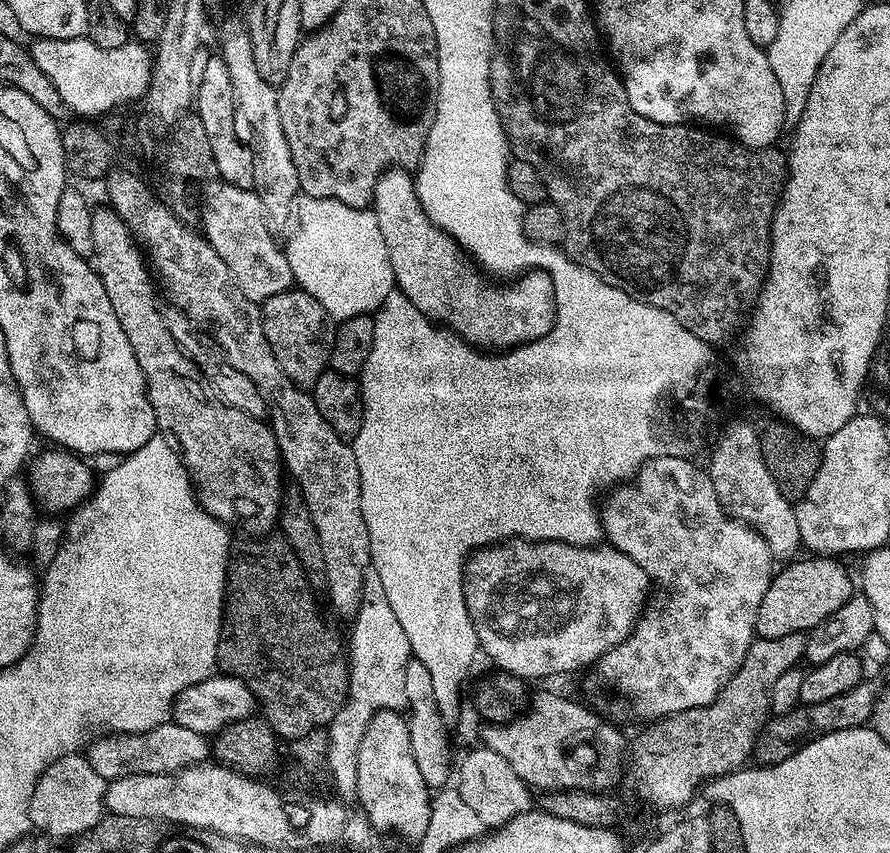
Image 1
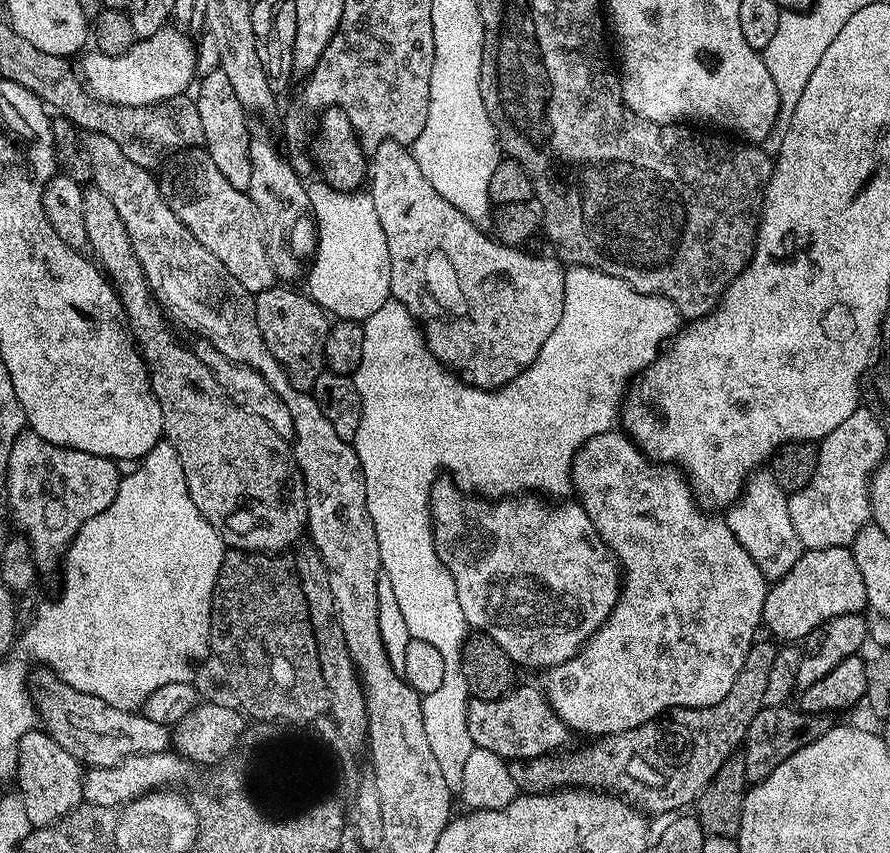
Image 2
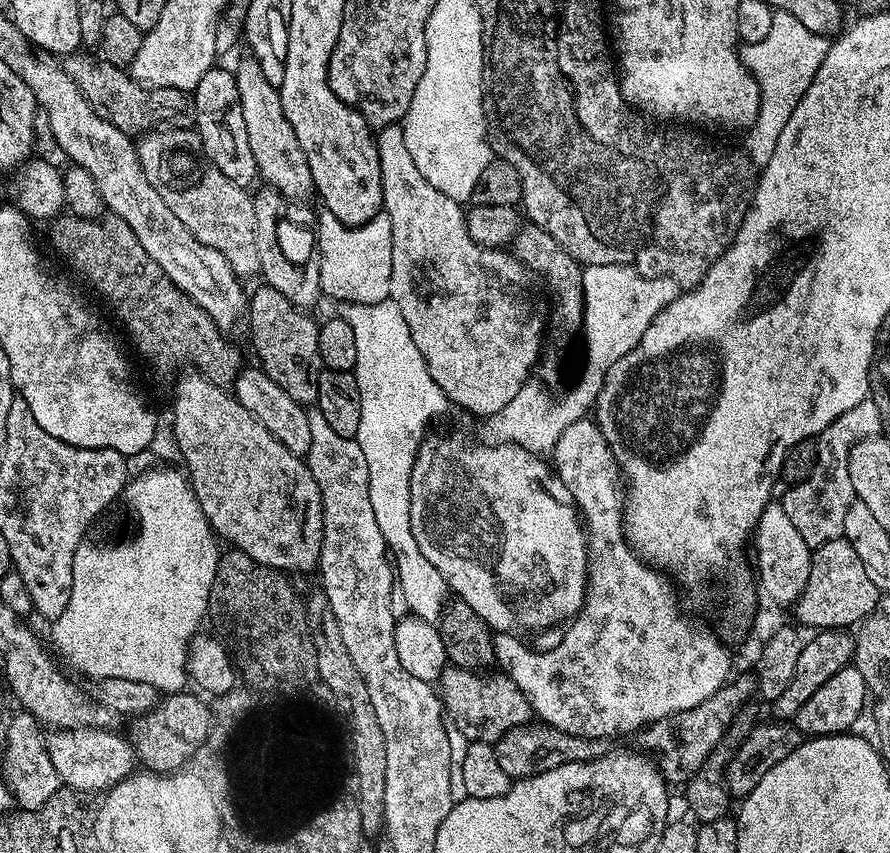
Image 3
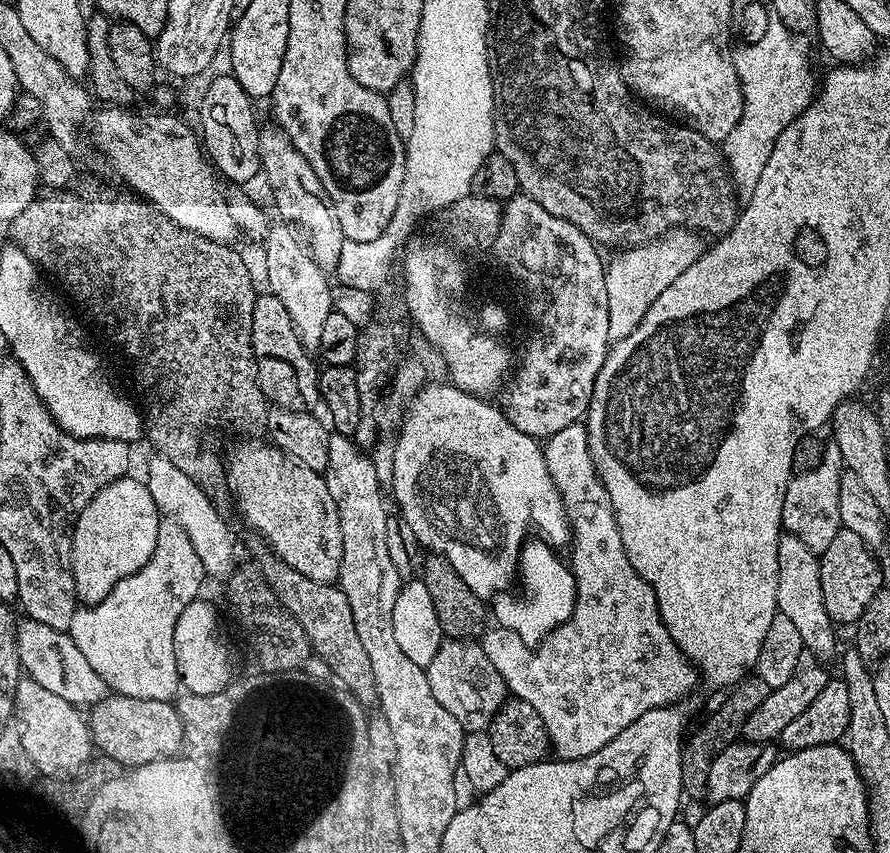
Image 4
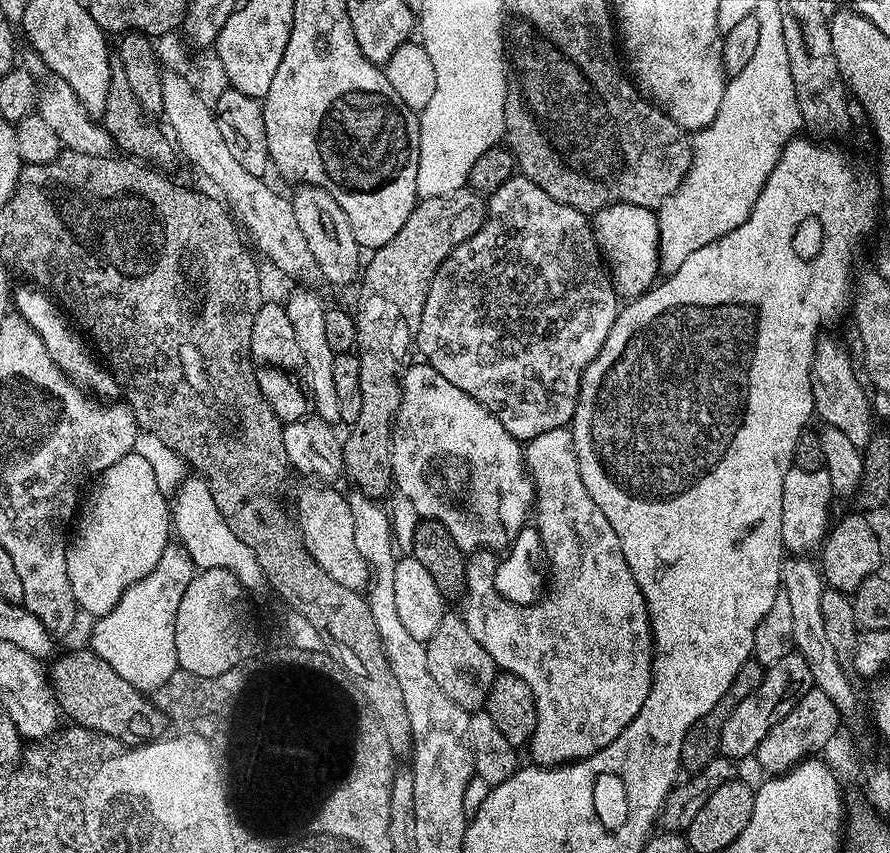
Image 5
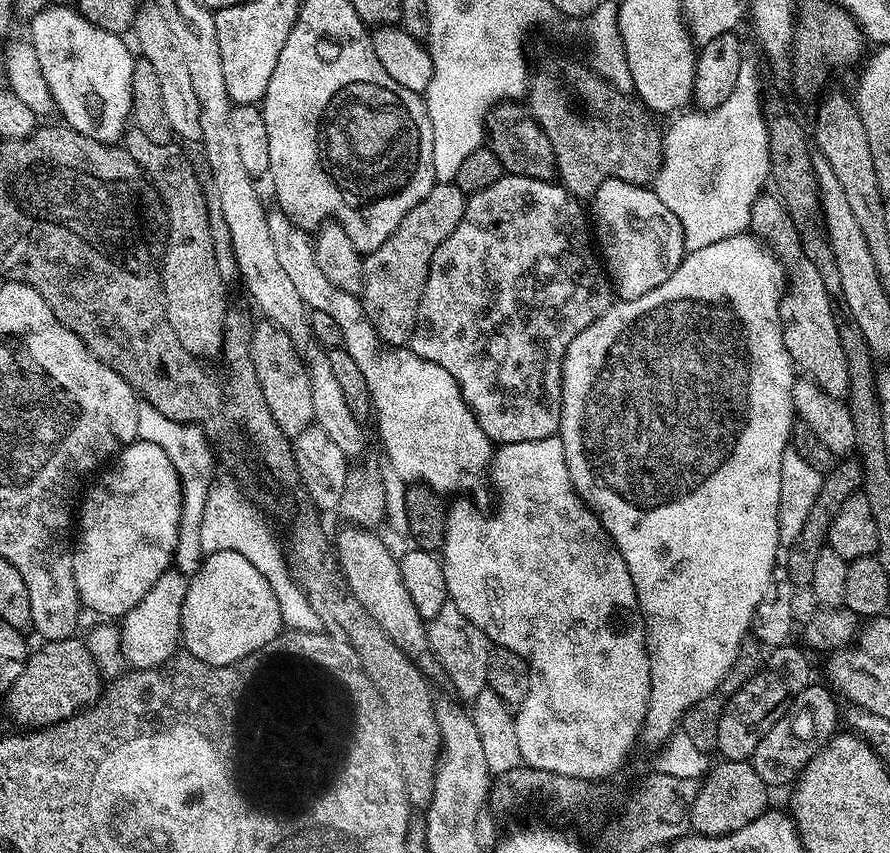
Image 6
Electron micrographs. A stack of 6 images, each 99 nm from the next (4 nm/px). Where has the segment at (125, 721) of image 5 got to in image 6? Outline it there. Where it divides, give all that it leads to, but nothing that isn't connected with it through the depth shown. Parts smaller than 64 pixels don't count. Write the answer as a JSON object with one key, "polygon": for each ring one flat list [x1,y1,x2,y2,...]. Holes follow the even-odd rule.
{"polygon":[[71,636,65,640,44,640,41,648,31,653,24,661,22,674,13,682,6,693,8,699,8,712,21,724,24,730,39,730,49,728,51,724,62,722,66,718,75,716,77,712,96,703,102,695,102,669,92,656,87,643,83,639]]}

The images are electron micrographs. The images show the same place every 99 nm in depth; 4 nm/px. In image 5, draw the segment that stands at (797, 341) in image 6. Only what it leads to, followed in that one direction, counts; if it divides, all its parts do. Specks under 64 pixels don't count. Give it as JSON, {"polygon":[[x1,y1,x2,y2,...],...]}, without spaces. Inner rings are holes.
{"polygon":[[821,339,816,345,812,359,812,389,816,403,815,415,824,419,823,423,831,428,842,430,850,442,857,446,867,445,874,435,872,428,872,404,856,377,853,357,843,343]]}

